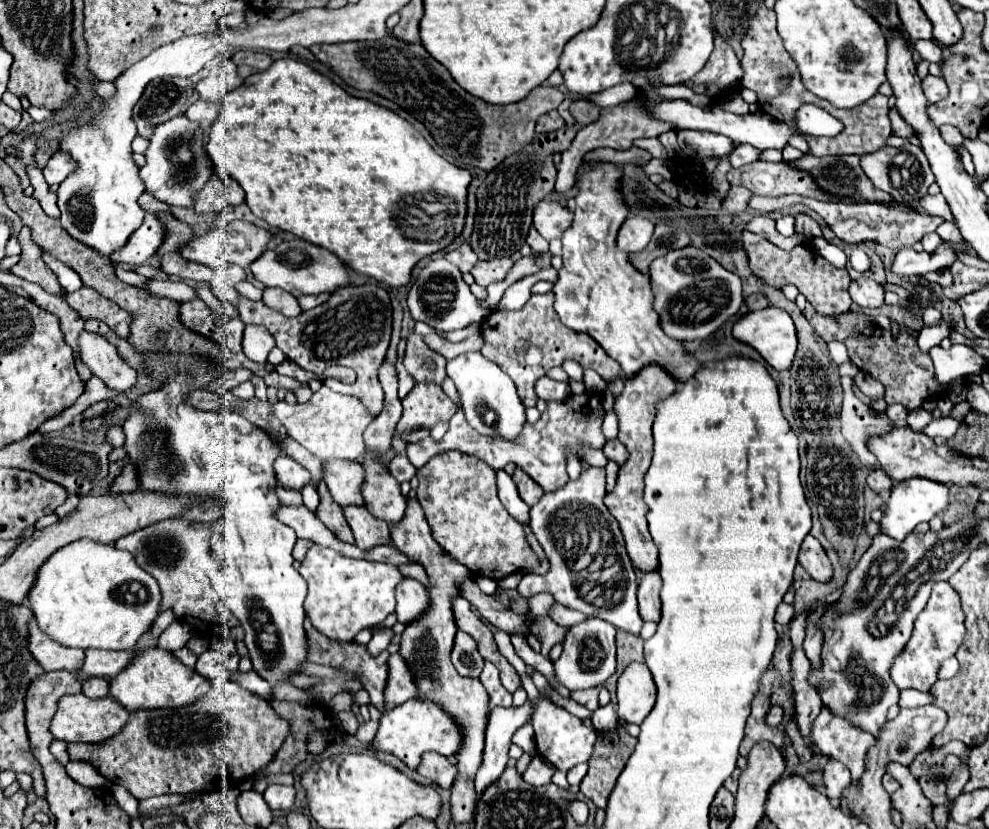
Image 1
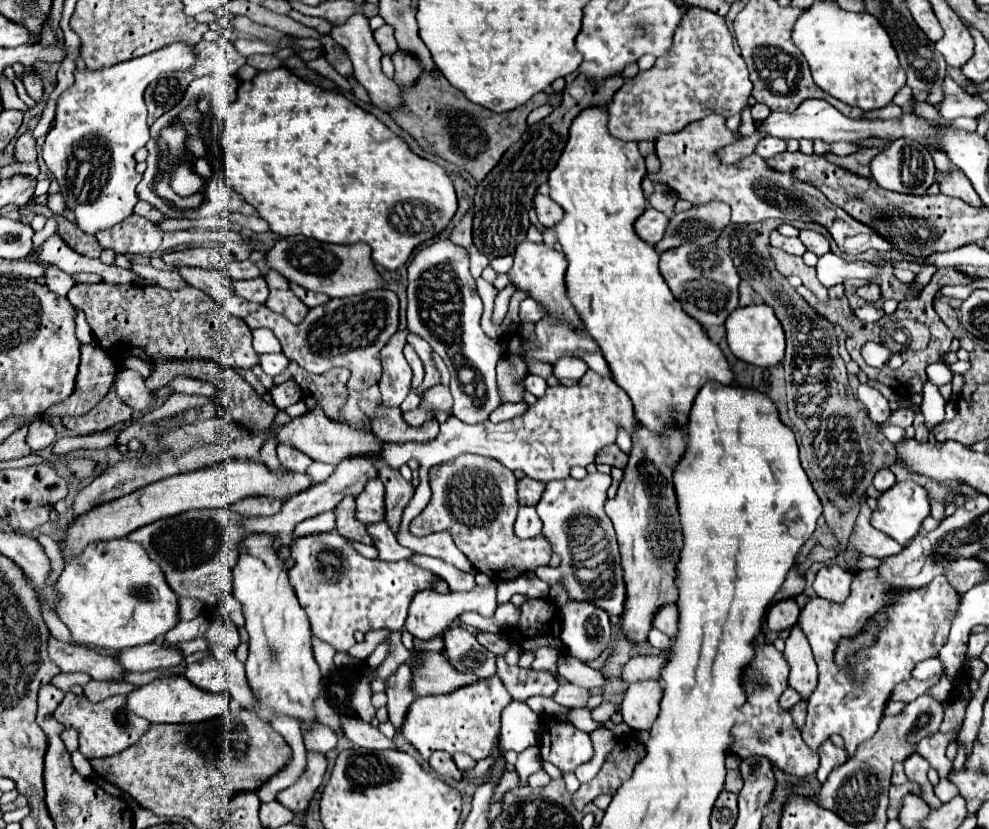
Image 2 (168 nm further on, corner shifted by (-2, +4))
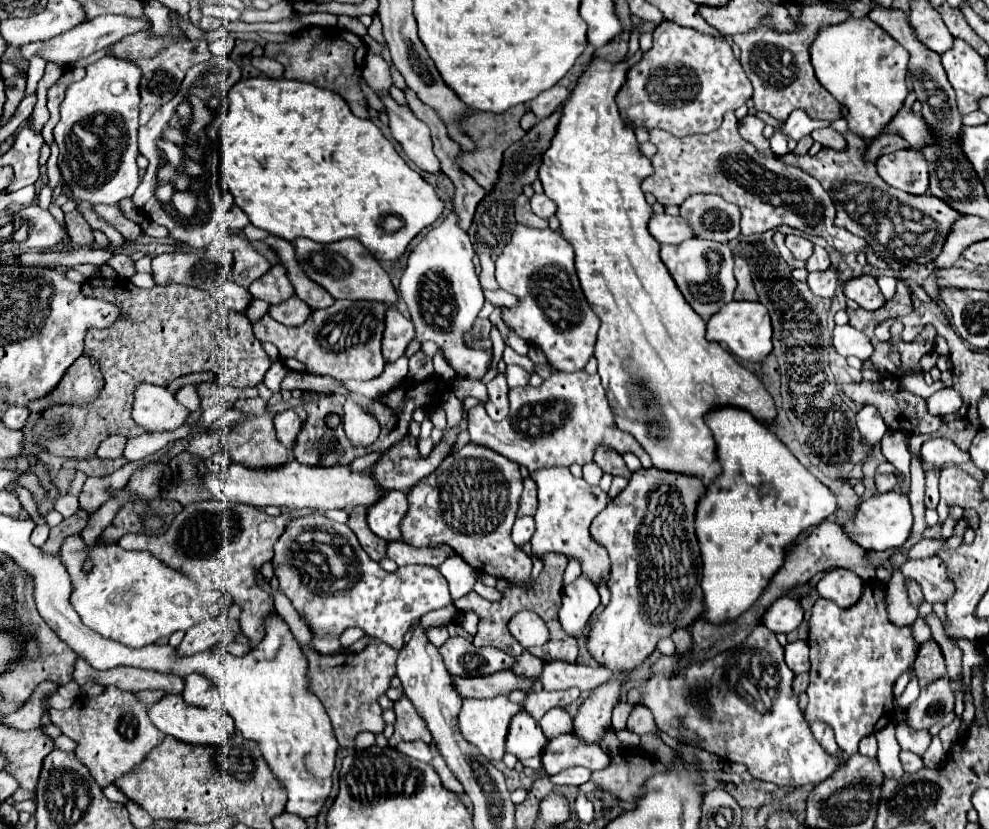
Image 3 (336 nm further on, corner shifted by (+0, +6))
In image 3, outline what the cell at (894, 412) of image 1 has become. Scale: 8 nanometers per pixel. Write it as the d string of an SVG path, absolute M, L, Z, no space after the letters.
M863 406L857 412L857 428L861 432L861 440L865 442L867 450L873 450L887 432L885 422L881 420L881 414L873 406Z

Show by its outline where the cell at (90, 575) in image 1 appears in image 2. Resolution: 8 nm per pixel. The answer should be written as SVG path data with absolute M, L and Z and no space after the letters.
M127 538L107 540L107 542L97 542L87 546L83 554L73 558L65 566L63 574L59 576L59 582L55 582L55 596L57 596L55 600L57 616L69 628L73 642L85 644L85 646L121 650L127 646L149 644L179 622L177 596L167 586L161 568L149 560L147 552L139 544L129 542Z

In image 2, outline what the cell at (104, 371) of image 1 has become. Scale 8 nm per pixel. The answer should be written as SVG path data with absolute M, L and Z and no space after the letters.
M119 368L115 372L113 390L133 410L145 410L153 404L153 394L147 390L143 376L131 368Z

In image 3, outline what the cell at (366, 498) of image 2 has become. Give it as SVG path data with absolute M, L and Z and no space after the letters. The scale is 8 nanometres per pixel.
M389 490L377 504L369 508L369 514L367 514L369 528L385 542L403 540L399 524L405 518L405 512L409 512L407 496L403 492Z

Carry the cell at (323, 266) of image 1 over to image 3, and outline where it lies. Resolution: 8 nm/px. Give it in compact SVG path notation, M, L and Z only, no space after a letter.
M299 238L293 246L305 274L323 286L335 300L373 300L387 306L395 306L399 302L397 290L393 288L387 272L379 266L377 260L373 260L369 250L359 240L347 238L333 244L315 244L309 238Z

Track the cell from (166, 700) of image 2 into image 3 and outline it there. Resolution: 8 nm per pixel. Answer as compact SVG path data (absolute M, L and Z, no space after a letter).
M165 696L163 700L159 700L157 704L153 704L149 708L149 718L153 720L153 724L165 732L167 736L177 738L179 742L185 744L211 744L211 746L221 746L221 744L229 744L229 740L235 734L235 724L233 718L227 712L213 712L207 708L191 708L185 706L181 696Z

